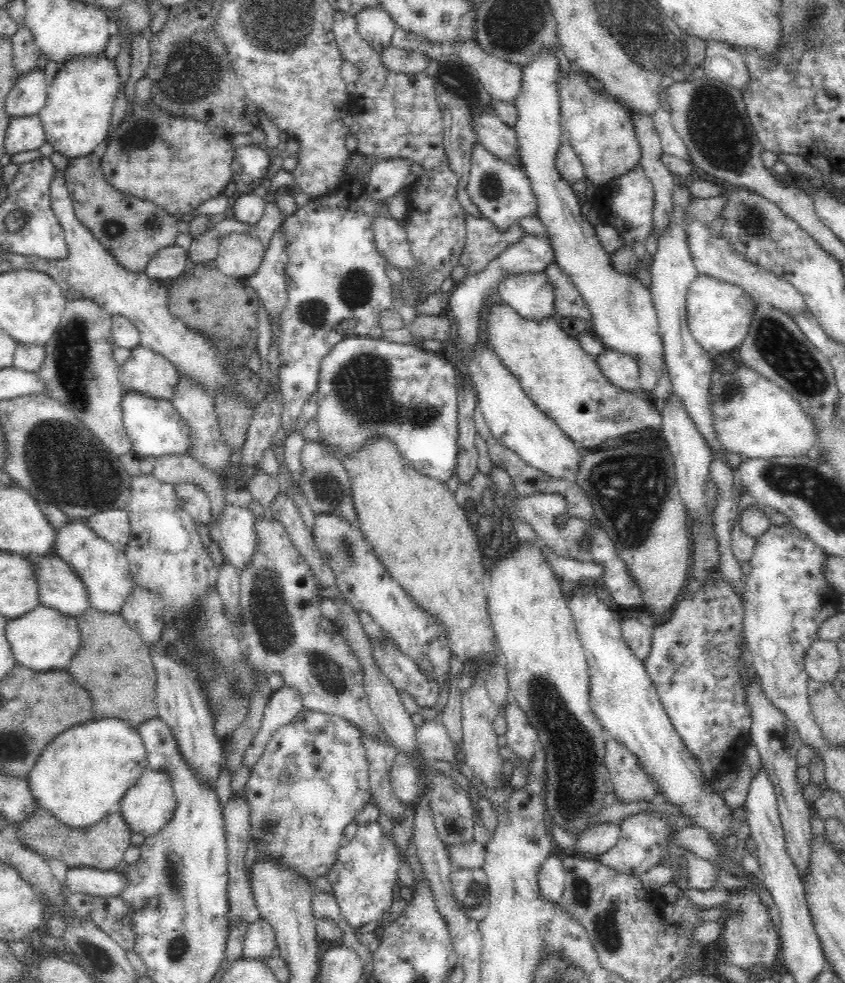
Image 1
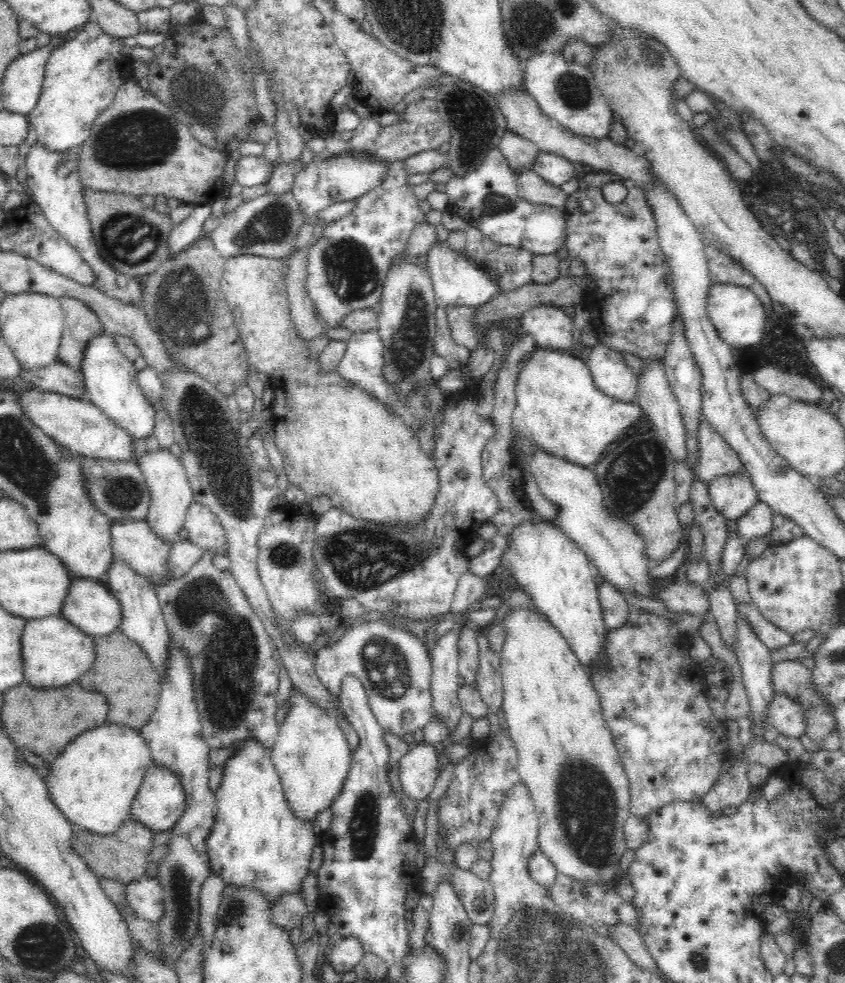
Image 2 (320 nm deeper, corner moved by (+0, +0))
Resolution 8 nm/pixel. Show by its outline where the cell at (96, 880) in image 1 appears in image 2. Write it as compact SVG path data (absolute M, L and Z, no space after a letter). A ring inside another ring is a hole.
M144 877L128 883L128 905L134 915L150 924L164 917L164 893L156 878Z

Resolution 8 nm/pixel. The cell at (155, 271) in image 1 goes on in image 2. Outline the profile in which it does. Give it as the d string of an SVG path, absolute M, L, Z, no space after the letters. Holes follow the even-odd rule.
M204 204L194 205L192 212L182 222L173 224L169 234L169 247L171 254L188 248L192 242L203 236L202 226L204 220L211 213L217 211L217 206Z

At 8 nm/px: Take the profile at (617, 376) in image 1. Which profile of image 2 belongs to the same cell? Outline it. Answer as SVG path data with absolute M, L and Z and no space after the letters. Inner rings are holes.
M598 342L591 347L586 366L598 391L617 402L636 403L638 376L626 364L623 355Z

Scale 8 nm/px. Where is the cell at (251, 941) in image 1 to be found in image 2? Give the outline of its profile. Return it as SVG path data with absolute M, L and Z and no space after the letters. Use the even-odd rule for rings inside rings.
M302 890L280 896L272 908L272 922L290 931L302 926L302 920L309 913Z

